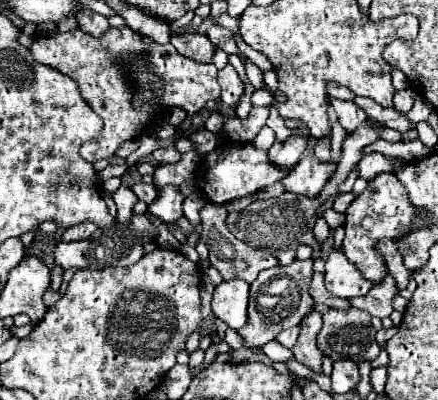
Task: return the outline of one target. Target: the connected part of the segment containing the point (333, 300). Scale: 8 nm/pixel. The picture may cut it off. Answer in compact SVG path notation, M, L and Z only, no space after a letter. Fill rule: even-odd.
M315 273L313 275L311 285L309 285L309 295L313 297L315 303L325 303L325 305L335 307L335 309L349 309L349 301L337 299L337 297L329 295L329 291L325 289L325 281L323 281L323 275L321 273Z

